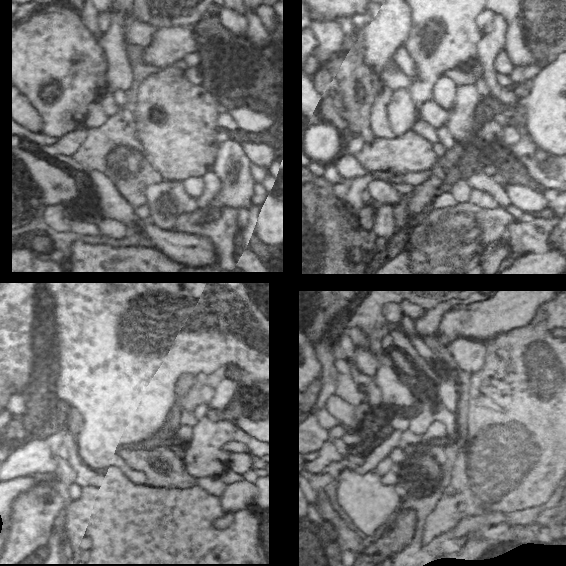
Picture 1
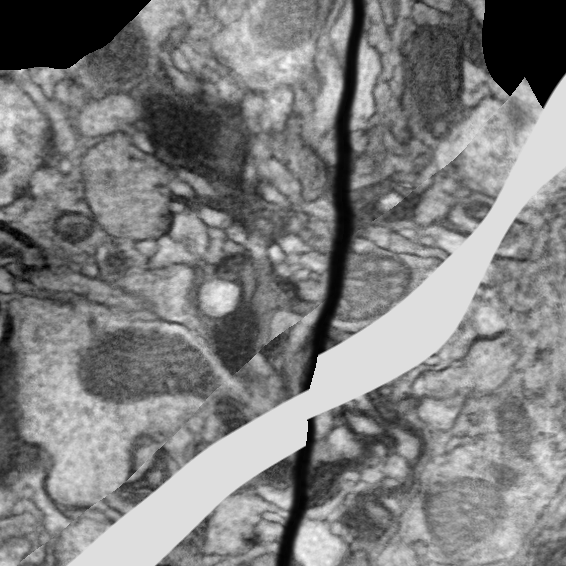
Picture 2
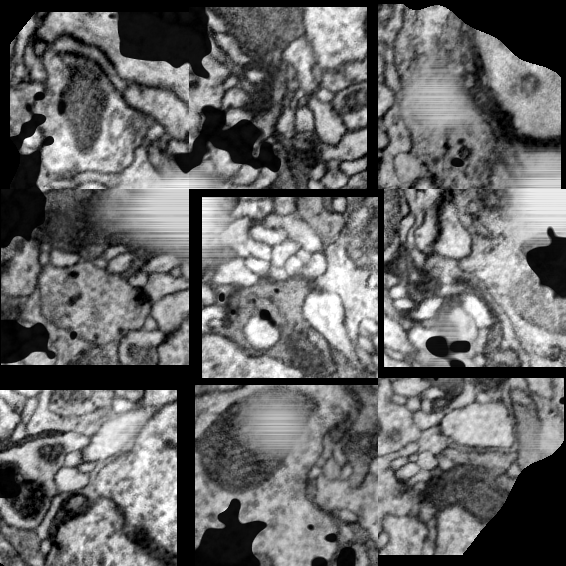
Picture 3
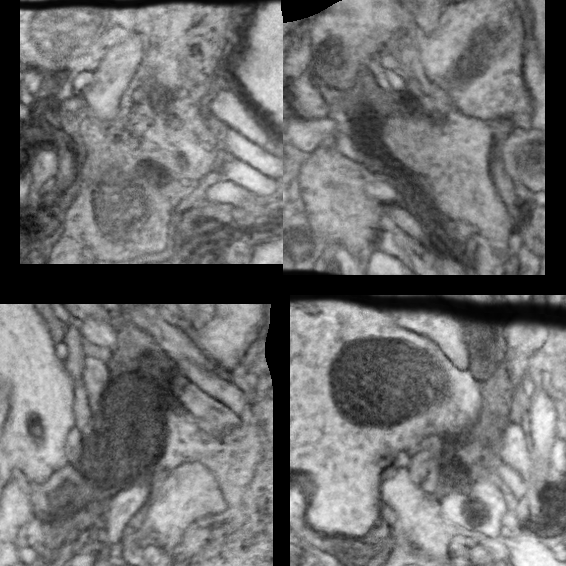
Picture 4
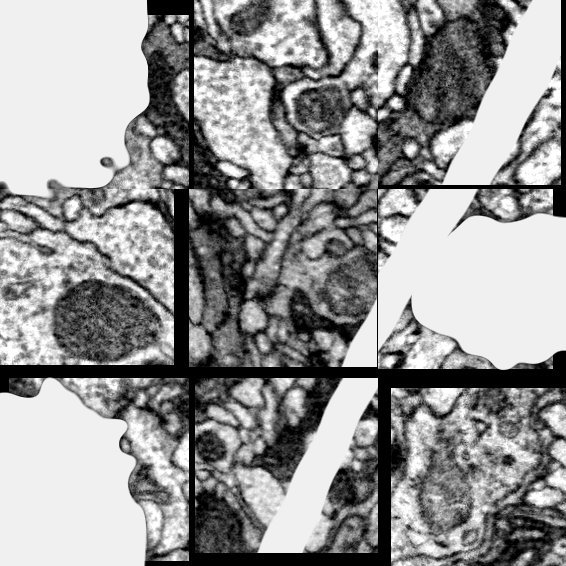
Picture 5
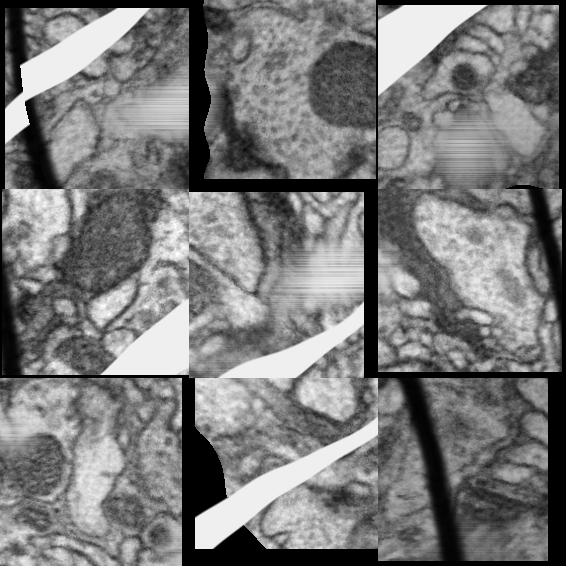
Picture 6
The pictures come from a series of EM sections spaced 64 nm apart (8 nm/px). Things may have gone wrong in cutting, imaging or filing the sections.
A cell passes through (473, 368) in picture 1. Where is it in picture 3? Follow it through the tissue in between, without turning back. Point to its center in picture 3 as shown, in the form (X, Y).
(456, 242)

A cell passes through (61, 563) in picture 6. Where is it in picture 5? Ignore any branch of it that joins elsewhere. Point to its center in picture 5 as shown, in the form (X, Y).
(16, 220)

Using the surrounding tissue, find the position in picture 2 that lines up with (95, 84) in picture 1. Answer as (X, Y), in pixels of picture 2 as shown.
(42, 153)

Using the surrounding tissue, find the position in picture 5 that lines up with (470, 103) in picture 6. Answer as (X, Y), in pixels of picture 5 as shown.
(217, 473)

